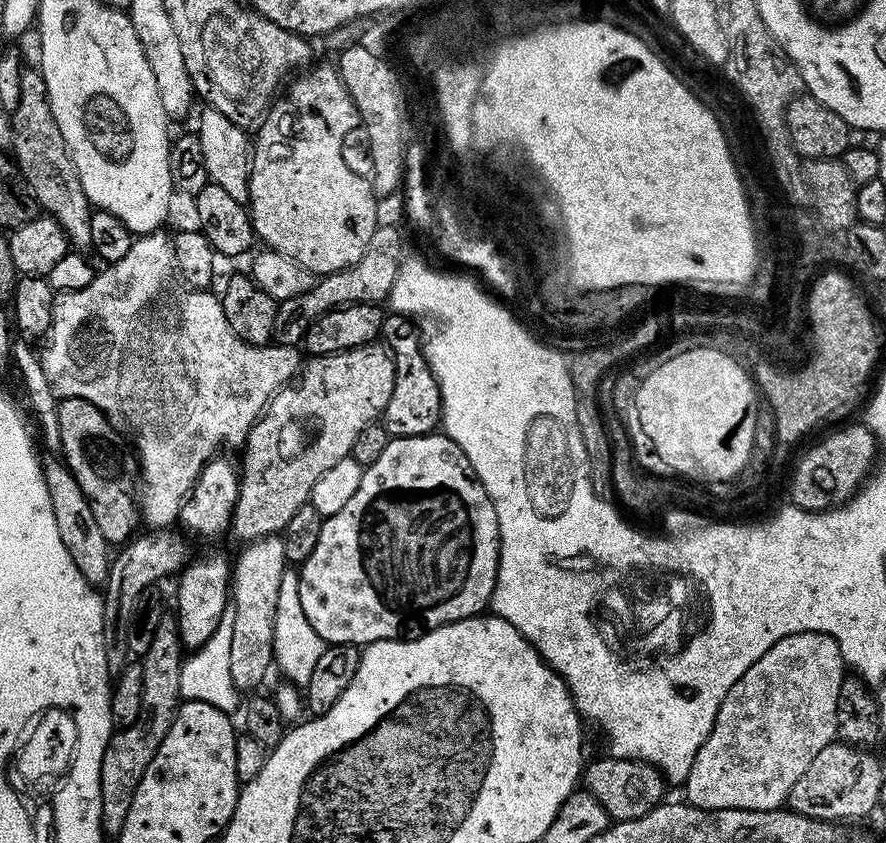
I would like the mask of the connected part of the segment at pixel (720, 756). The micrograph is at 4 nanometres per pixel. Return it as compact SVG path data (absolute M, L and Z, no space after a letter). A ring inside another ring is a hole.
M803 632L774 642L724 697L711 734L695 755L694 765L685 780L687 803L707 812L783 807L798 778L810 770L810 762L837 739L838 694L845 678L846 665L840 644L834 642L834 638L821 632Z

